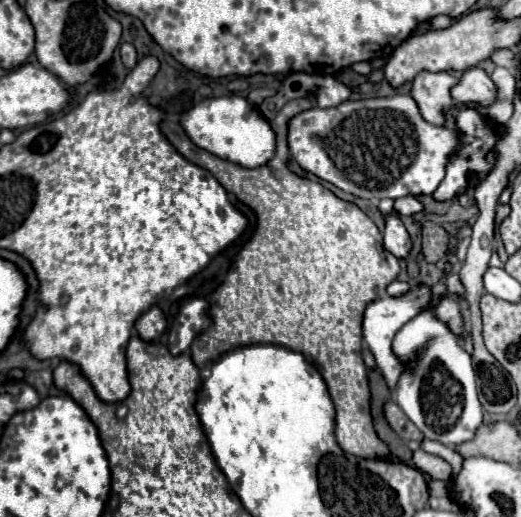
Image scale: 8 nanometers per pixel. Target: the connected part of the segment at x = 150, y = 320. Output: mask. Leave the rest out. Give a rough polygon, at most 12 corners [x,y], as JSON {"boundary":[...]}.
{"boundary":[[152,306],[136,322],[144,342],[156,340],[166,330],[164,312]]}

